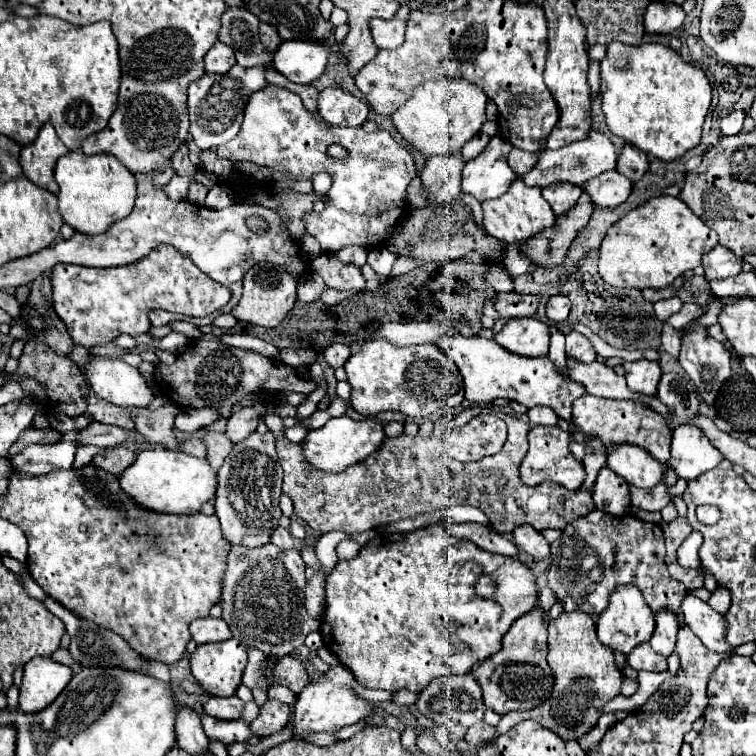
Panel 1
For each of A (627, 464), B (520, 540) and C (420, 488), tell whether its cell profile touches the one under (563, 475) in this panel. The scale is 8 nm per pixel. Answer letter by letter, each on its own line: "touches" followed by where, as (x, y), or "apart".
A: apart
B: apart
C: touches (539, 482)

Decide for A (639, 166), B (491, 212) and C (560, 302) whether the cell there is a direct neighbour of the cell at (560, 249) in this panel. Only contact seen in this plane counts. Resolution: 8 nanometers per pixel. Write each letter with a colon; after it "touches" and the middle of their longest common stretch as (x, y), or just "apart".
A: apart
B: touches (541, 230)
C: apart

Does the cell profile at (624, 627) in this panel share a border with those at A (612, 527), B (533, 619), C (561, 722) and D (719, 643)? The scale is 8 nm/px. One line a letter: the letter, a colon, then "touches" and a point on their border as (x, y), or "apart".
A: touches (637, 589)
B: apart
C: touches (598, 637)
D: apart

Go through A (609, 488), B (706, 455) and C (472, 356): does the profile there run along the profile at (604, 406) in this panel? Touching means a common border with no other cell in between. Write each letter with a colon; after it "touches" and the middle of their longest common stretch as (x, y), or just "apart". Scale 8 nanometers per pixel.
A: apart
B: touches (669, 446)
C: touches (572, 405)

